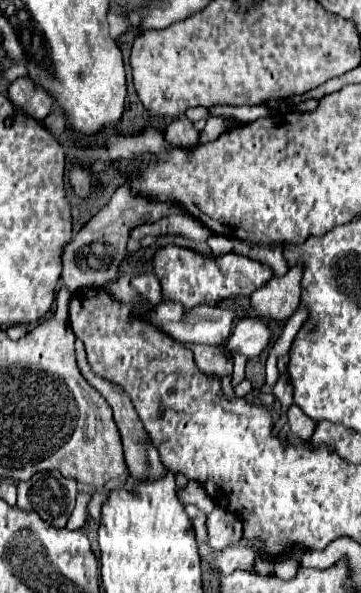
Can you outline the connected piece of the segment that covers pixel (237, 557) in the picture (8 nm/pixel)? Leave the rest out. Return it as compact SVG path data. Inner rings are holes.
M248 541L244 548L232 546L223 551L214 551L210 549L208 543L200 543L200 555L204 561L214 561L222 574L230 574L236 569L247 571L254 570L254 561L258 548L255 543Z

